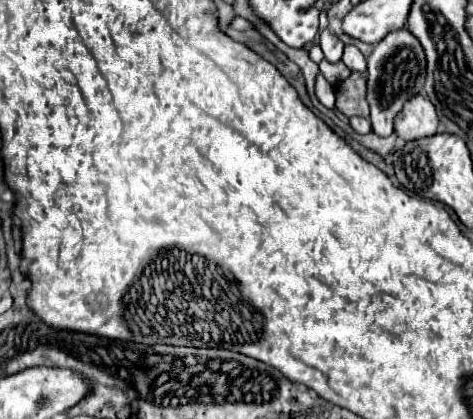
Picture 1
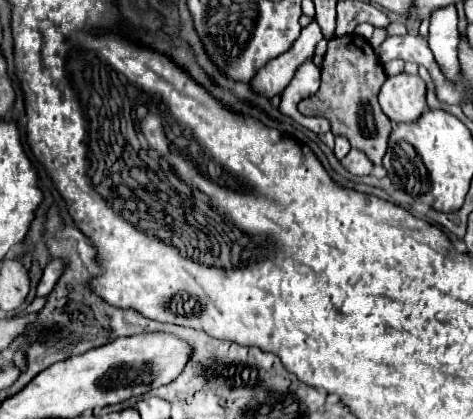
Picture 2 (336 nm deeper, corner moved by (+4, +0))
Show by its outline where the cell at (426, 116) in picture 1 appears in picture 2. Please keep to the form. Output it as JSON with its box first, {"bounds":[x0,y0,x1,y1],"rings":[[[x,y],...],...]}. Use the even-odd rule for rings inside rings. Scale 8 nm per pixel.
{"bounds":[378,73,426,121],"rings":[[[398,73],[384,81],[378,101],[390,121],[416,121],[426,111],[426,83],[420,75]]]}

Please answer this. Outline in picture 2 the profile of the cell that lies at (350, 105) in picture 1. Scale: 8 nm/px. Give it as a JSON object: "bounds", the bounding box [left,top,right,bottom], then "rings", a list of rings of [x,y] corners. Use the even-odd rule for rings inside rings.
{"bounds":[298,33,392,165],"rings":[[[356,33],[334,37],[328,41],[328,51],[322,63],[320,89],[298,103],[298,111],[308,117],[326,117],[334,135],[342,135],[350,141],[352,149],[362,151],[374,165],[382,165],[388,137],[392,131],[390,119],[378,105],[378,91],[386,81],[382,63],[376,59],[374,49],[366,39]]]}

